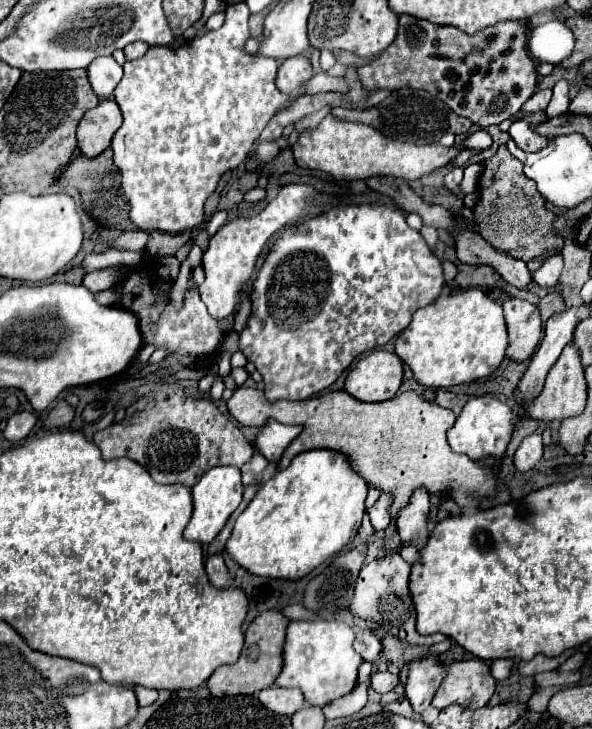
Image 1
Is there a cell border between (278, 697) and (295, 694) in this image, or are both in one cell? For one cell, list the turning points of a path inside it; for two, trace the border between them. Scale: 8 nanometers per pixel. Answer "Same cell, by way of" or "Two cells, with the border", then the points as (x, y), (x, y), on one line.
Same cell, by way of (286, 694)

